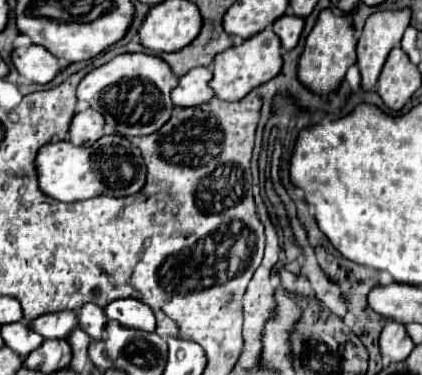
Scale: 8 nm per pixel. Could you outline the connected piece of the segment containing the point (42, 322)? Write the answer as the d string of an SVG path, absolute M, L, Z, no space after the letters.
M60 311L60 313L50 313L50 315L40 315L30 323L38 335L44 339L66 339L72 327L76 325L76 313L74 311Z

